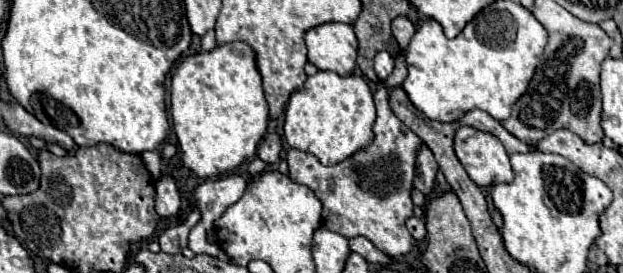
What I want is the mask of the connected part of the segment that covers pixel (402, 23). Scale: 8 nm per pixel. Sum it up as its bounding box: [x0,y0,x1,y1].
[391,18,415,48]

